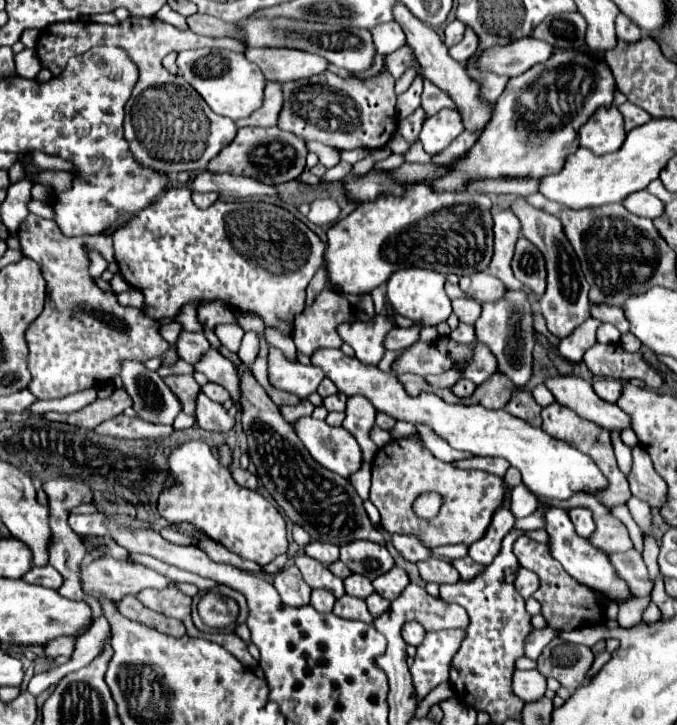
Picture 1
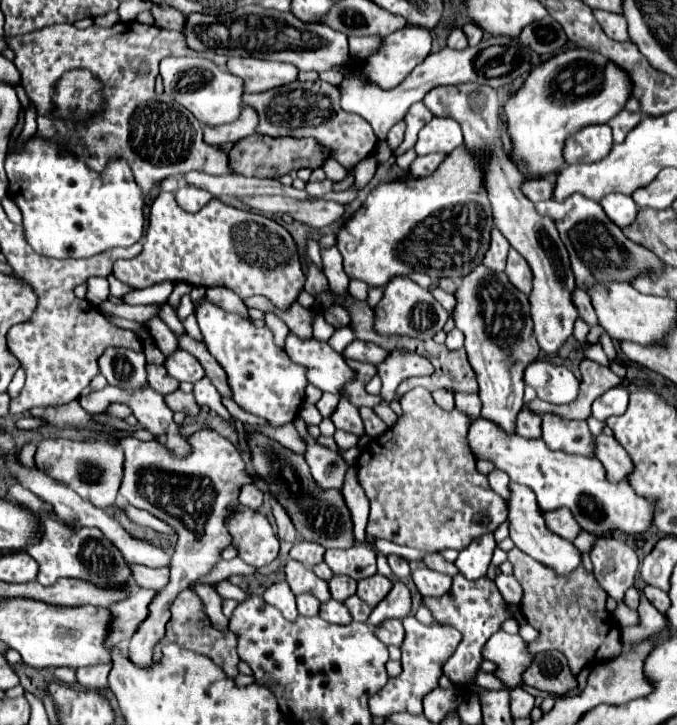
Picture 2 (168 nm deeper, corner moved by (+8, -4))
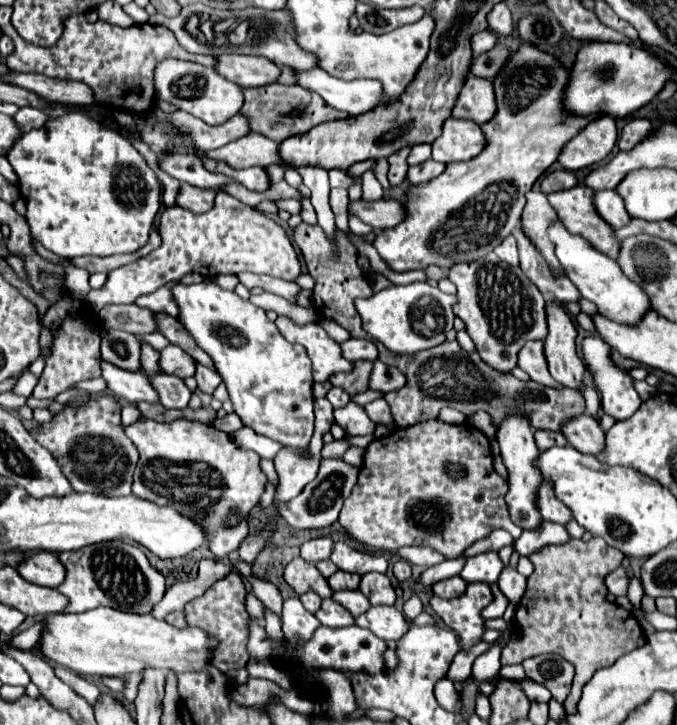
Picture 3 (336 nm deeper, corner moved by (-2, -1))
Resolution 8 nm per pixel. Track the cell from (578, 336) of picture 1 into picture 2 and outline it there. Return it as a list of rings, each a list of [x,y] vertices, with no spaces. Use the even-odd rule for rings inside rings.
[[[595,343],[595,345],[587,345],[587,347],[583,349],[583,353],[585,353],[589,359],[593,359],[593,361],[605,365],[605,367],[609,367],[609,359],[605,357],[605,353],[603,353],[603,349],[601,349],[599,343]]]

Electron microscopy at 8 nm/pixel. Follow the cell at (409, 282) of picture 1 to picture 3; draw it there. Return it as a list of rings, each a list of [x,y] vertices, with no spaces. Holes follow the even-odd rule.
[[[413,282],[409,286],[391,286],[367,300],[355,300],[355,306],[363,318],[363,330],[367,334],[383,342],[391,352],[415,354],[445,342],[445,334],[453,328],[453,302],[455,296],[443,294],[427,282]]]

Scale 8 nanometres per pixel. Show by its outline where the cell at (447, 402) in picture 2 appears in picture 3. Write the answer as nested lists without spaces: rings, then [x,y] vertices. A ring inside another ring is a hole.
[[[443,408],[441,412],[439,412],[439,418],[443,420],[443,422],[449,422],[449,424],[465,424],[465,416],[463,416],[463,412],[459,412],[457,408]]]

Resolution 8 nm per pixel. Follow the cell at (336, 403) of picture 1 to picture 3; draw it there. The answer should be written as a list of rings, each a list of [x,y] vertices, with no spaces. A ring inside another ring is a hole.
[[[331,388],[331,390],[327,392],[327,400],[333,404],[333,408],[341,408],[341,406],[345,406],[351,398],[349,398],[347,392],[343,392],[343,390],[339,390],[339,388]]]

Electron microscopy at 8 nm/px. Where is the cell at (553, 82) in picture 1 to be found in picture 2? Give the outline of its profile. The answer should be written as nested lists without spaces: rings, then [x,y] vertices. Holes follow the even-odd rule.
[[[567,49],[567,51],[547,59],[545,63],[533,67],[533,71],[529,73],[523,87],[503,103],[503,111],[505,111],[507,123],[509,123],[509,133],[513,139],[515,159],[521,159],[525,163],[521,173],[523,175],[533,173],[533,175],[545,177],[549,173],[559,171],[565,163],[563,155],[561,155],[565,139],[569,135],[577,133],[585,125],[607,123],[625,107],[625,103],[631,97],[633,97],[633,83],[629,81],[629,75],[619,65],[615,65],[611,59],[599,55],[597,51]]]

